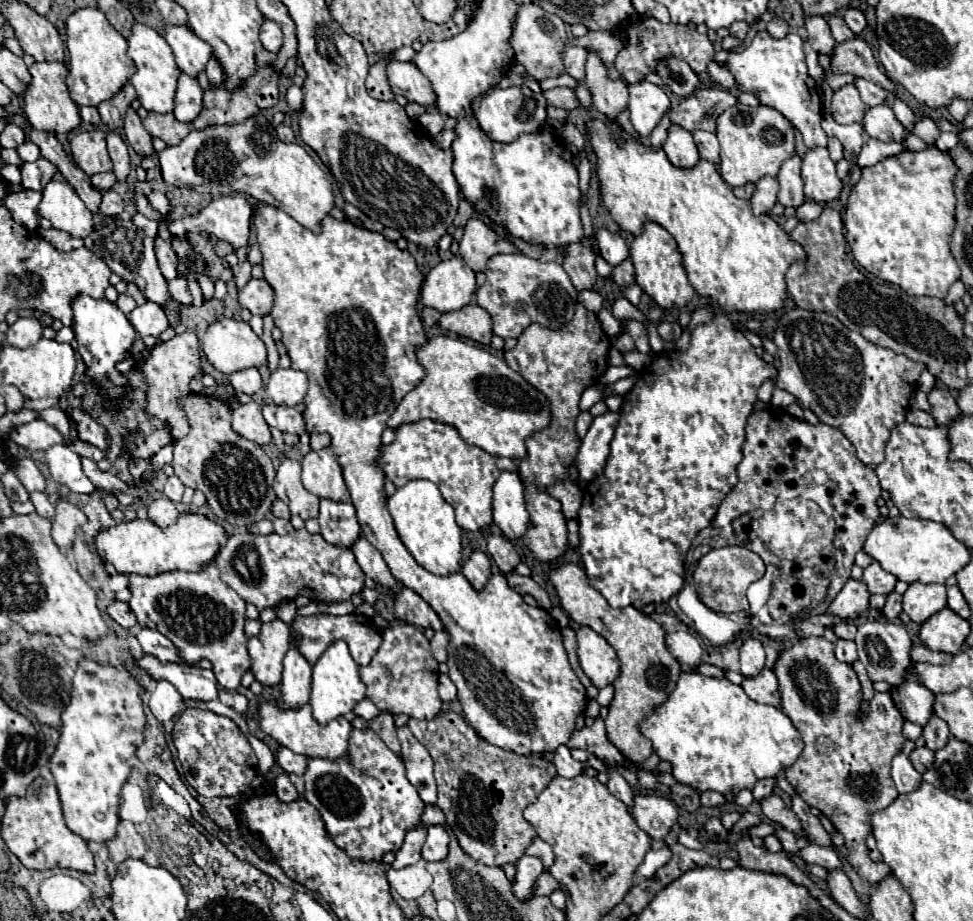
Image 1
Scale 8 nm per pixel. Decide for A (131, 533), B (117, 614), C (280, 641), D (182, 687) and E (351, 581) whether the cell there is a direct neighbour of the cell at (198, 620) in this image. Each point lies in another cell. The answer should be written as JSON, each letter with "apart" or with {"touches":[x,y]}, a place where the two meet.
{"A":{"touches":[169,571]},"B":{"touches":[132,611]},"C":{"touches":[248,653]},"D":{"touches":[215,678]},"E":{"touches":[227,583]}}

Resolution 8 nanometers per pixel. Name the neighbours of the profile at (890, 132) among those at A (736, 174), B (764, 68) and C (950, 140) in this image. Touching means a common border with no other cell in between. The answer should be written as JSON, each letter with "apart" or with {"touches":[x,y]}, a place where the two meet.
{"A":"apart","B":"apart","C":"apart"}

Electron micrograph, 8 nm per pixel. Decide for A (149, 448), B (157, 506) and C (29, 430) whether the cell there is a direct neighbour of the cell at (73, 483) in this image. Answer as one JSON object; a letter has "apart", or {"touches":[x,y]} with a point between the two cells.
{"A":"apart","B":"apart","C":{"touches":[53,445]}}

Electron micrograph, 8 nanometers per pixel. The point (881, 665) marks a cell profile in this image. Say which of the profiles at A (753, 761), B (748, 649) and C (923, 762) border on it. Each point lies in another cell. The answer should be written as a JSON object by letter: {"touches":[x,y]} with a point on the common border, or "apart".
{"A":"apart","B":"apart","C":"apart"}

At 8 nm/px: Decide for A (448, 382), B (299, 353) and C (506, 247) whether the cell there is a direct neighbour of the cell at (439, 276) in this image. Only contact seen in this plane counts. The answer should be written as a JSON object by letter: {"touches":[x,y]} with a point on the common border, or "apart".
{"A":"apart","B":{"touches":[420,287]},"C":{"touches":[466,264]}}

